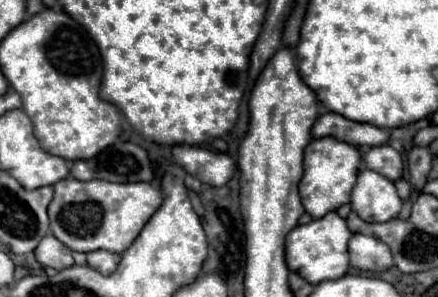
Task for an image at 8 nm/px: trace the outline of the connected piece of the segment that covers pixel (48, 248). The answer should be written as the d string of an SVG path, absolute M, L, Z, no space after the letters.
M45 235L35 247L33 255L43 267L53 267L57 271L73 265L71 251L67 251L67 247L63 247L63 243L59 243L59 239L55 239L53 235Z

